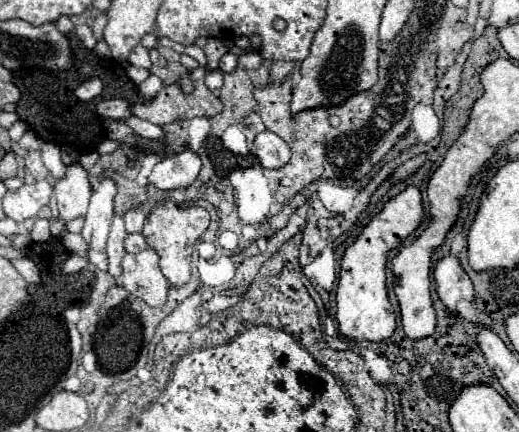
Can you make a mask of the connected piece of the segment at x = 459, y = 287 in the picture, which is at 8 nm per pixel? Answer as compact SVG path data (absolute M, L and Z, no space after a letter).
M451 253L445 255L437 263L433 275L435 275L435 283L437 283L437 295L451 313L457 313L455 305L459 299L473 299L471 277L463 271L463 267L455 255L451 255Z

